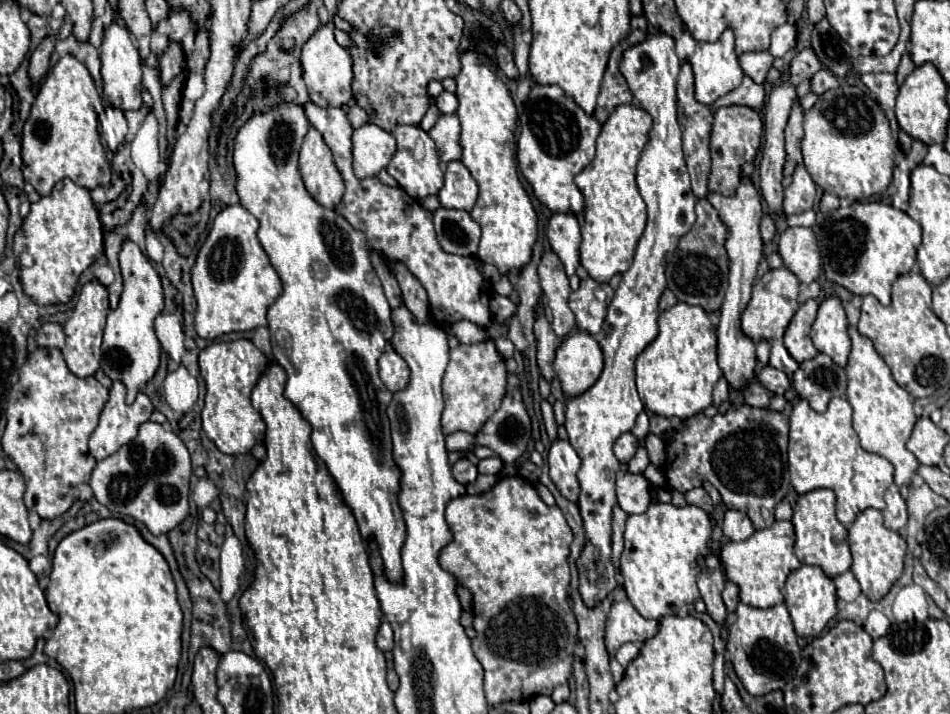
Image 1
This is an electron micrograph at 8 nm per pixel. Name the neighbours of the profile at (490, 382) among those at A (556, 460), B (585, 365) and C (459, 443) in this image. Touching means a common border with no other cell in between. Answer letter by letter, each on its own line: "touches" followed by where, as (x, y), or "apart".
A: apart
B: apart
C: touches (463, 431)

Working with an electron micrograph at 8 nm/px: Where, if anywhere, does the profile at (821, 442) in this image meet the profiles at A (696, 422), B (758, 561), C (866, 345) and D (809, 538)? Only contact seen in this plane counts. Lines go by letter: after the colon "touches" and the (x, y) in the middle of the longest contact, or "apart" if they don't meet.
A: touches (787, 451)
B: apart
C: touches (864, 448)
D: touches (835, 502)

